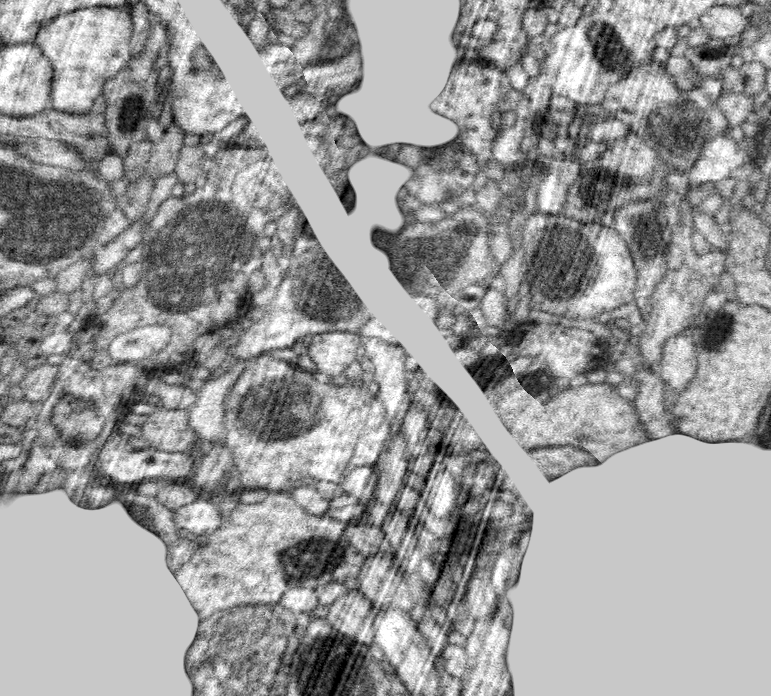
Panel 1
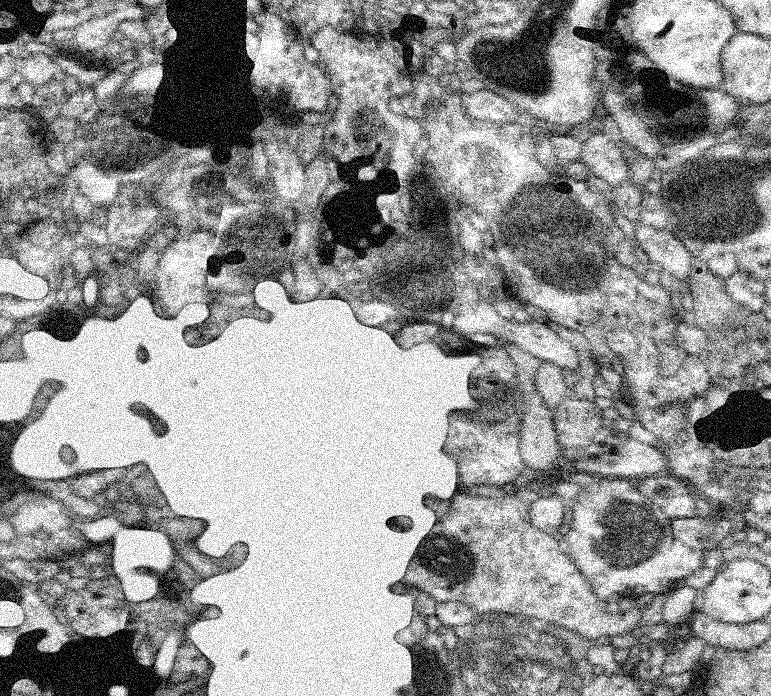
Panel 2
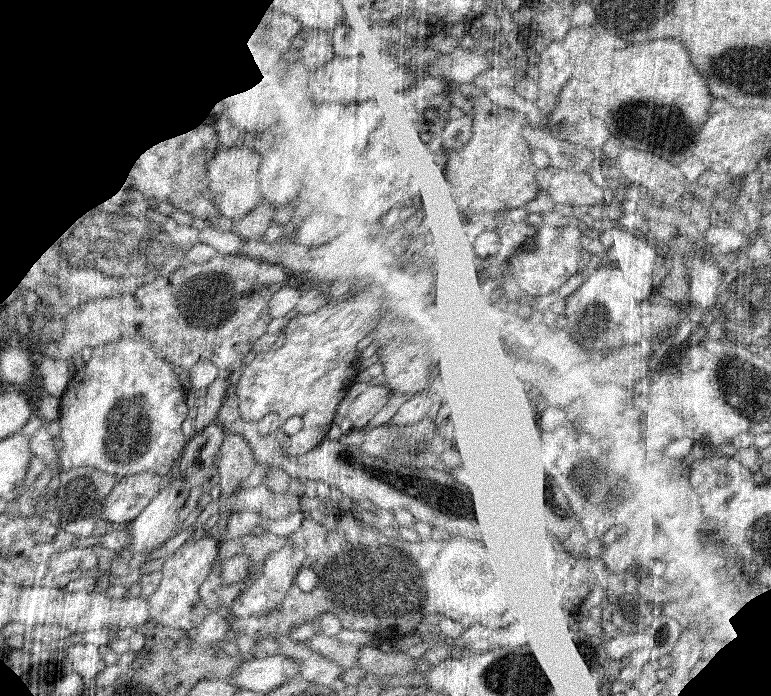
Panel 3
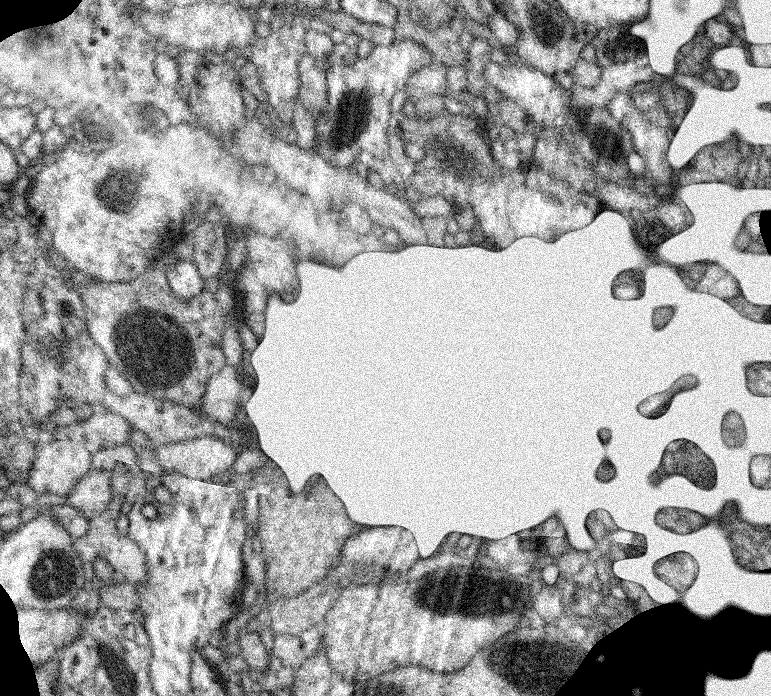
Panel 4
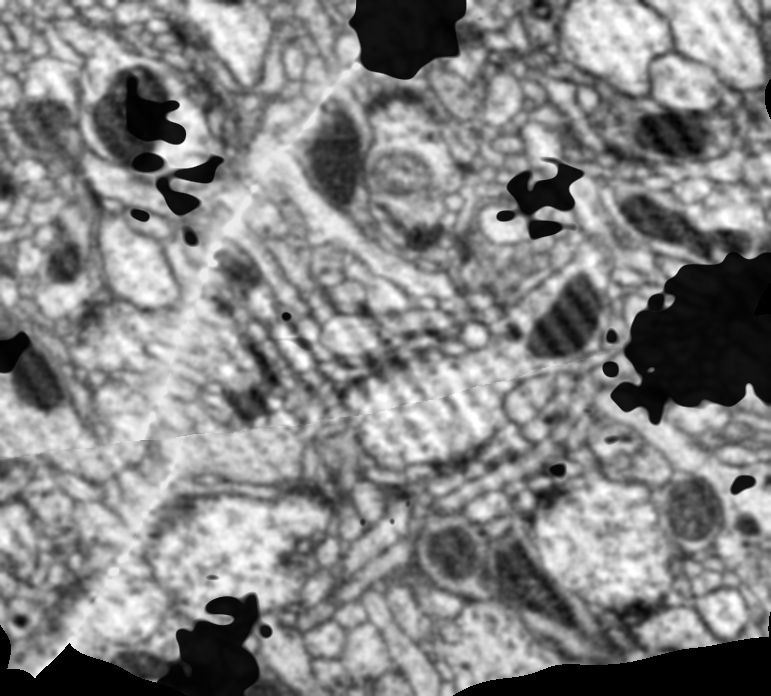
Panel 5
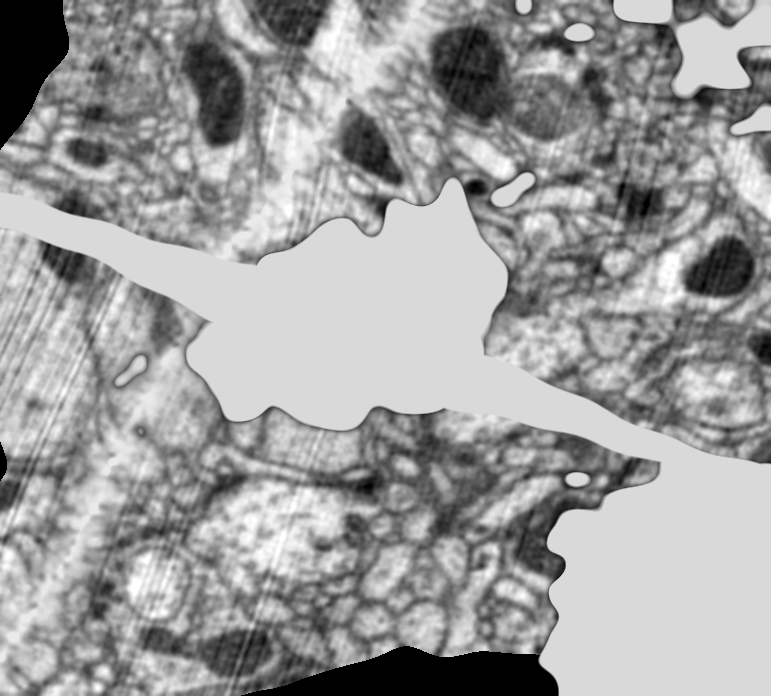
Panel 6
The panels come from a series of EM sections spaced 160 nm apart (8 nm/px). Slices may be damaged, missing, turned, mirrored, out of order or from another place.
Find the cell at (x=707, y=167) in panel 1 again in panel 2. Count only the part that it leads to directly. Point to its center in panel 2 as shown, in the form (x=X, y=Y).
(x=103, y=192)

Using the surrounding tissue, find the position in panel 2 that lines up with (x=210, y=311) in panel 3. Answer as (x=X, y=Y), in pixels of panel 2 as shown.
(x=485, y=562)

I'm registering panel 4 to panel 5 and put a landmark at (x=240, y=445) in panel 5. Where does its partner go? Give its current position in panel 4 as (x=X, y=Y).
(x=287, y=520)

